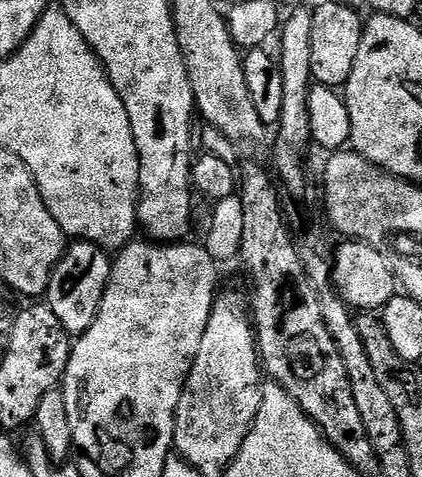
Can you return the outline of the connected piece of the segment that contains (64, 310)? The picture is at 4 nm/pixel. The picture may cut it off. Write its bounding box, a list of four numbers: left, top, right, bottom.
[44,241,112,336]

